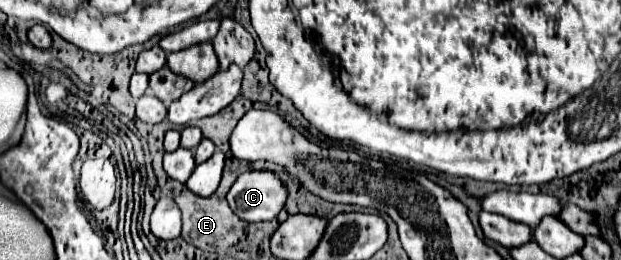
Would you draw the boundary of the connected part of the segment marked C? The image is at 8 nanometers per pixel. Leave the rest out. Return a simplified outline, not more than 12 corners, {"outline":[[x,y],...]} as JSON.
{"outline":[[246,171],[228,193],[244,221],[270,221],[288,189],[274,171]]}

